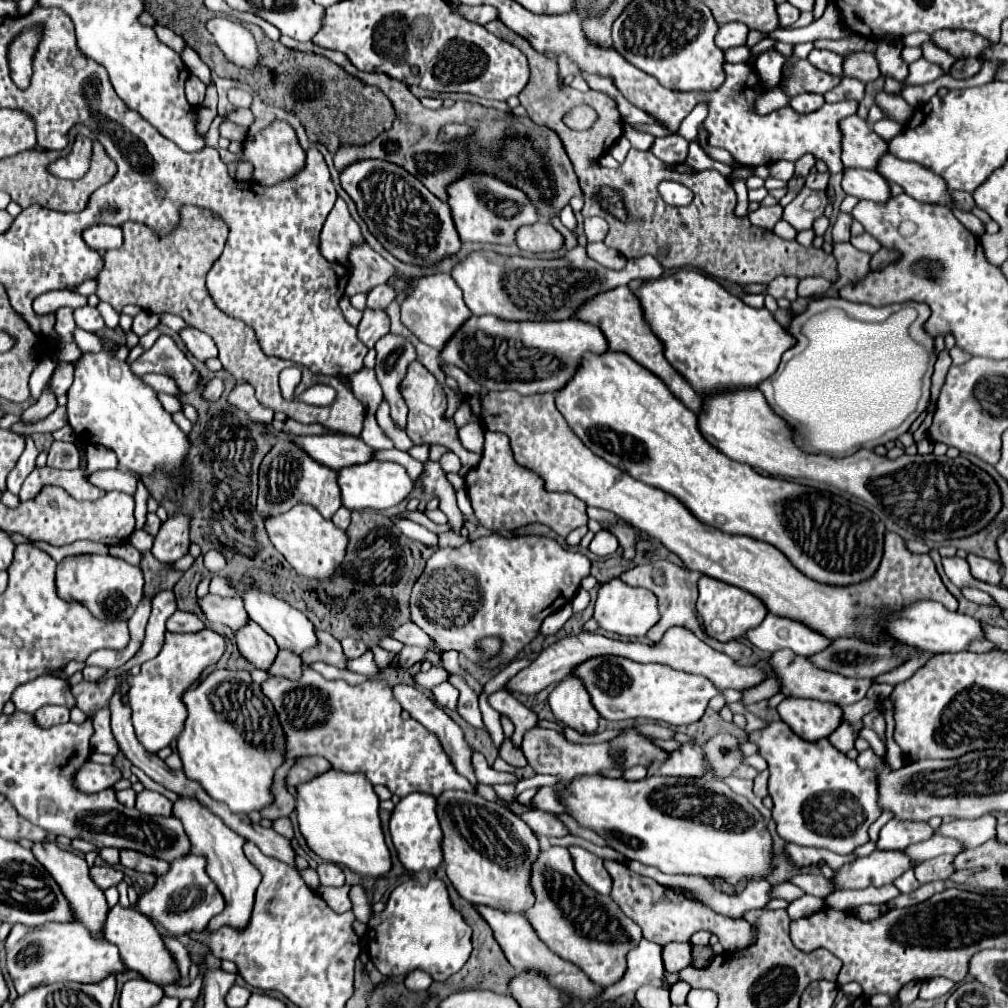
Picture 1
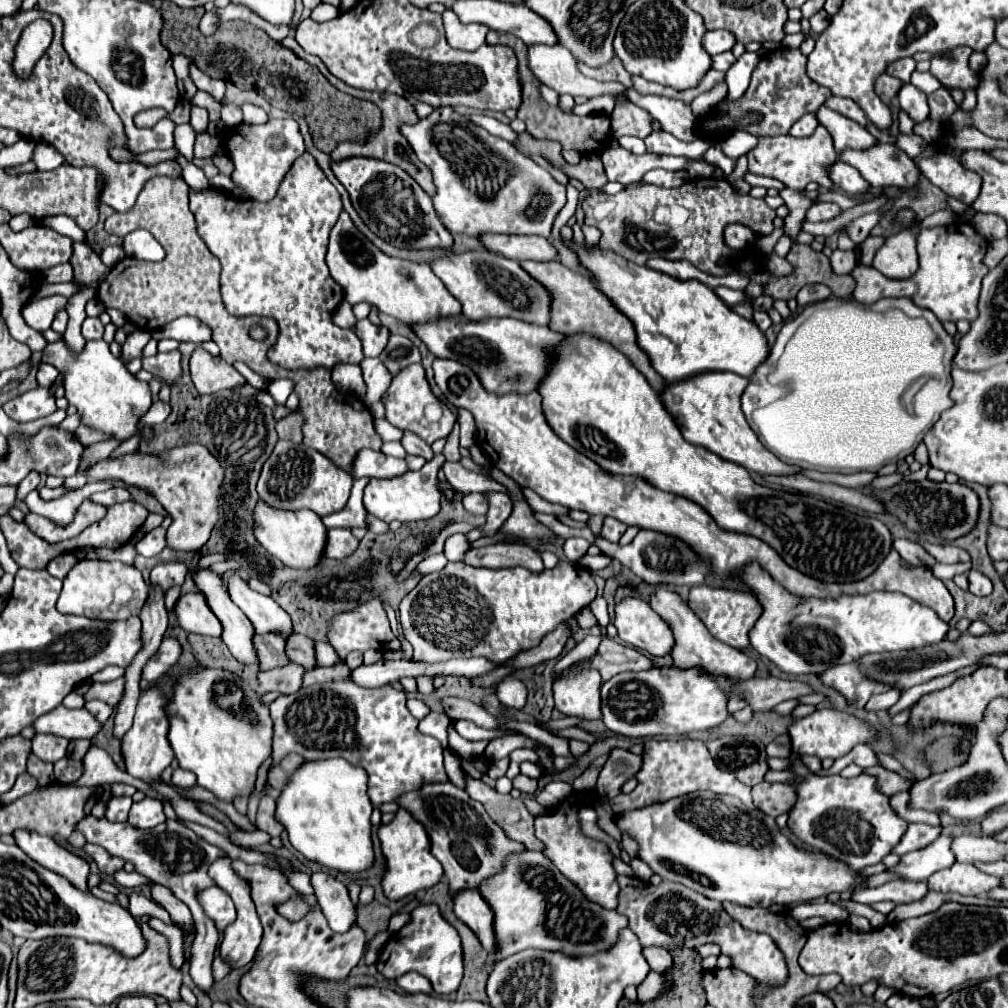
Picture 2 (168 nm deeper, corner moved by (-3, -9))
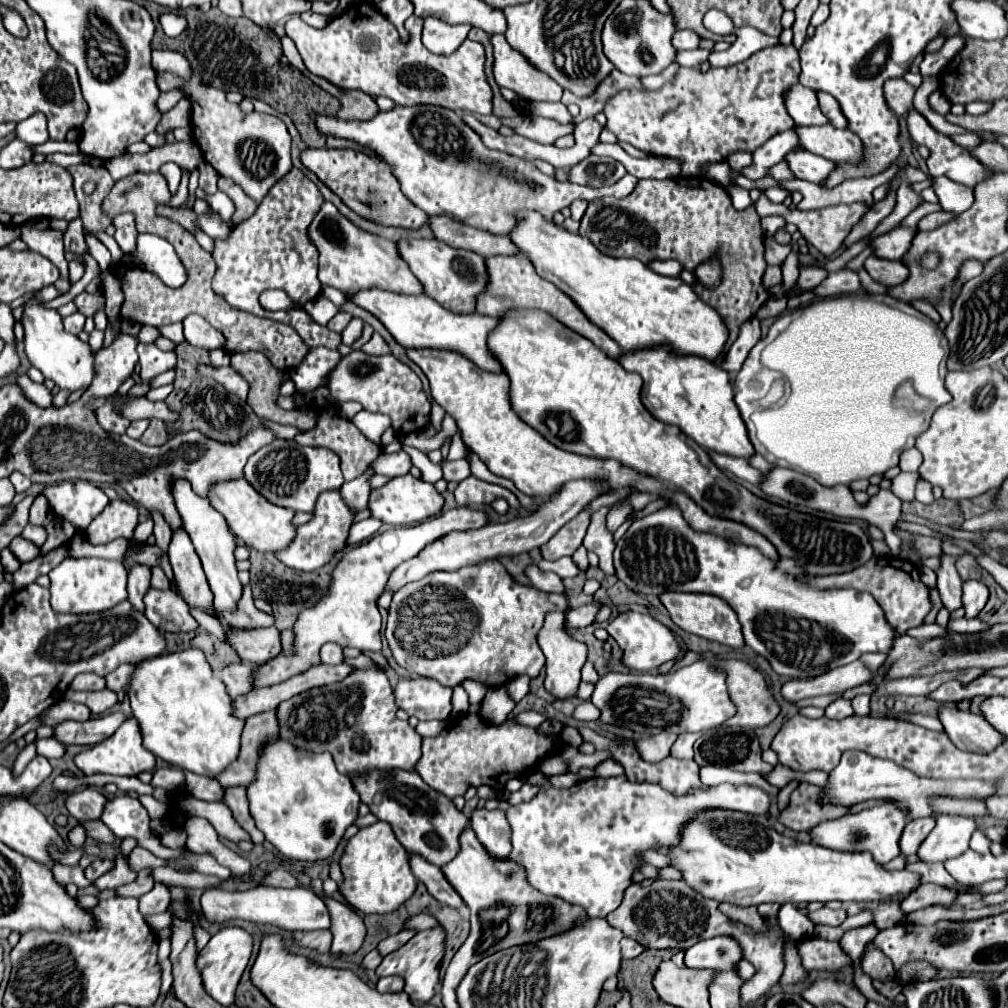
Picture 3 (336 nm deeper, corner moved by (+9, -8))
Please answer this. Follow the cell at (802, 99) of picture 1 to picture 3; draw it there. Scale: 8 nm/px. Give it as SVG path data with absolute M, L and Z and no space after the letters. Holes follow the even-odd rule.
M794 128L786 130L778 136L772 136L762 148L758 148L754 152L754 164L746 170L742 170L742 174L750 180L760 180L768 176L768 170L772 166L776 166L778 162L784 160L786 152L794 150L798 146L798 138L794 136Z

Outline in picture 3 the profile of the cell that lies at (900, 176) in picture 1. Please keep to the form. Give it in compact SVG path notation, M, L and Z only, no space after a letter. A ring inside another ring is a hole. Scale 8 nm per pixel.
M830 124L826 126L794 126L800 146L812 154L828 158L832 162L850 160L858 162L862 158L862 144L858 136L850 130L838 130Z

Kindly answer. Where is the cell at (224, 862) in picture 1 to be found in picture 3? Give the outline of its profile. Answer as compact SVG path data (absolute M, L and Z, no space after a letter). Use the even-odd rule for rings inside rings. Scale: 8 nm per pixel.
M222 928L218 934L210 938L210 942L198 952L196 966L202 974L202 984L204 990L208 992L210 998L214 998L222 1006L230 1006L234 1002L234 992L240 982L240 976L248 964L252 952L252 936L242 930L242 928Z

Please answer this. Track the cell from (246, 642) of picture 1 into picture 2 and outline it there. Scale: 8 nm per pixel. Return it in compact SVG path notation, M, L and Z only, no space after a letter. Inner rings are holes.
M194 569L194 581L198 589L206 595L210 609L222 621L224 633L222 639L228 645L232 657L244 665L258 665L258 653L254 645L254 627L250 619L230 601L226 587L220 581L220 575L212 573L210 569Z

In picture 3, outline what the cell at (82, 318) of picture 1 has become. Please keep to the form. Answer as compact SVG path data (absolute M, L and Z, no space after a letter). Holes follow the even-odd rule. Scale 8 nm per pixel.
M74 312L74 314L66 316L66 318L64 318L64 328L66 328L66 332L70 332L70 334L80 334L82 328L84 328L84 320L86 320L86 318L84 318L80 312Z

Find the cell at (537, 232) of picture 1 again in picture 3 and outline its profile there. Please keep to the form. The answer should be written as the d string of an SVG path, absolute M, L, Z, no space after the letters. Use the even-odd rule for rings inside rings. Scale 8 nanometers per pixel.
M430 216L428 226L434 232L436 240L442 240L450 244L452 248L470 250L484 258L490 258L494 254L518 254L512 240L508 236L496 236L480 228L472 228L466 224L458 224L456 220L450 220L448 216Z

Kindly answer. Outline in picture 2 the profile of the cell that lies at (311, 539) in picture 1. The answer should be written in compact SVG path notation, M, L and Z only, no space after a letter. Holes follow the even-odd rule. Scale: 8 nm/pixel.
M258 501L254 509L254 535L260 545L276 559L280 559L286 567L292 569L314 569L324 559L328 529L324 527L320 515L310 509L302 511L278 511L270 509L266 503Z

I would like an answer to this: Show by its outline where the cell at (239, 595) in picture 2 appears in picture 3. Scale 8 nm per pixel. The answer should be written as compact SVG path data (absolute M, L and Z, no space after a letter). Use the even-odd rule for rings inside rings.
M174 478L170 482L170 488L172 488L172 496L174 496L174 504L178 508L178 514L182 518L182 528L188 532L188 536L196 548L196 554L200 556L208 586L214 594L216 610L218 612L234 610L234 604L238 602L238 596L242 592L242 584L238 580L238 570L236 570L236 558L234 558L234 550L236 550L234 534L230 532L224 516L218 510L214 510L206 498L192 492L190 484L184 478Z

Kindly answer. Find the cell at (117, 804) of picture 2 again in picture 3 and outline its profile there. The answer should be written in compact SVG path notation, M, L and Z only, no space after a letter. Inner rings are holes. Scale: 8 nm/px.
M94 788L72 792L66 798L66 808L76 820L98 820L104 804L106 798Z

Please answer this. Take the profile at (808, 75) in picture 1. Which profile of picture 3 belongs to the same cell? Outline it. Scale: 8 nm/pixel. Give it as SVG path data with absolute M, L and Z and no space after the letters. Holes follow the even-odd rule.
M776 44L776 46L770 46L770 48L764 48L756 54L752 54L748 60L744 62L738 62L738 64L732 64L732 66L724 66L724 68L708 68L708 70L700 70L700 68L680 68L676 72L676 76L664 84L660 90L622 90L618 92L616 96L612 96L606 106L604 106L604 114L608 118L608 124L606 128L610 132L616 134L618 140L622 142L628 142L632 144L634 148L638 150L644 150L644 152L652 152L652 154L658 154L658 156L666 156L666 158L676 158L682 162L682 176L684 178L690 178L690 176L700 176L702 168L704 166L710 166L710 164L716 164L716 162L724 162L730 154L734 152L754 152L756 148L760 148L766 140L770 140L772 136L784 132L784 130L790 130L794 126L794 120L790 120L788 112L786 112L786 106L782 104L782 92L786 88L790 88L790 84L798 84L798 76L800 76L800 58L798 58L798 52L794 50L794 46L782 46L782 44Z

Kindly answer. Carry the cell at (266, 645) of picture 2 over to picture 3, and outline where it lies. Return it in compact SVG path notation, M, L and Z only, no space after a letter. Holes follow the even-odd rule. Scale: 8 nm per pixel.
M248 584L242 586L242 596L240 596L236 608L224 610L222 616L232 628L266 628L266 626L274 624L272 616L256 610Z

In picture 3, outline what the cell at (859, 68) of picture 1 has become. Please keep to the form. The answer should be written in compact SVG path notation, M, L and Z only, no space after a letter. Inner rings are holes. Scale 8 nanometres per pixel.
M900 78L900 80L888 80L884 92L886 92L886 102L890 110L896 112L896 116L906 118L908 112L914 108L916 88Z

